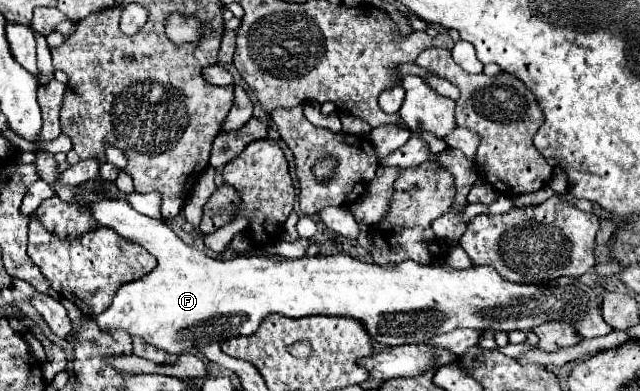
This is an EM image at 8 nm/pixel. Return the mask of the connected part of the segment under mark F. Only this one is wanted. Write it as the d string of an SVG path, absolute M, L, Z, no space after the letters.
M38 151L36 169L40 177L56 189L56 195L64 201L76 201L76 195L82 195L82 201L88 203L92 217L104 225L114 229L124 239L132 239L134 243L142 245L150 255L156 257L158 265L146 277L136 279L128 285L122 285L112 301L112 305L96 317L96 323L102 331L126 331L130 337L138 337L144 343L158 347L166 353L196 353L198 345L220 343L230 337L252 335L262 325L268 315L286 315L286 317L310 317L310 315L346 315L362 321L370 333L370 337L382 345L404 345L404 343L424 343L434 335L448 333L460 327L470 329L492 329L492 331L532 331L536 325L546 321L570 321L576 325L576 331L582 337L600 337L608 335L614 329L602 319L602 313L596 305L594 291L580 283L574 277L560 277L556 281L544 285L520 285L504 281L496 269L484 267L470 267L464 271L452 269L448 265L434 267L434 265L418 265L414 261L404 261L398 265L374 265L362 263L348 255L332 255L332 257L300 257L300 259L284 259L274 261L270 257L258 255L238 255L234 259L218 259L210 257L204 251L184 243L164 221L152 219L148 215L138 213L128 201L124 199L106 199L94 193L76 193L74 185L60 185L56 161L50 153Z

